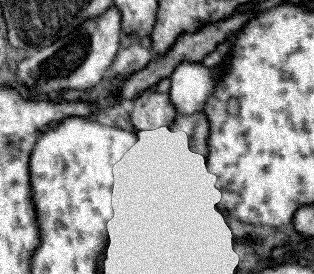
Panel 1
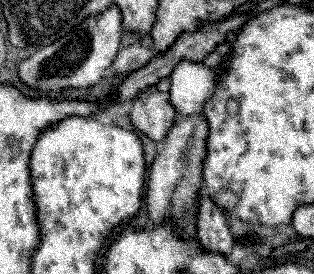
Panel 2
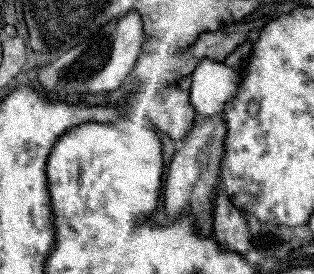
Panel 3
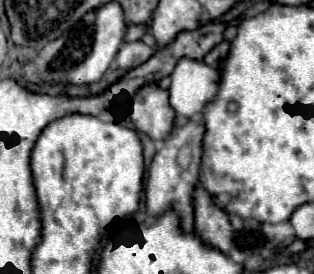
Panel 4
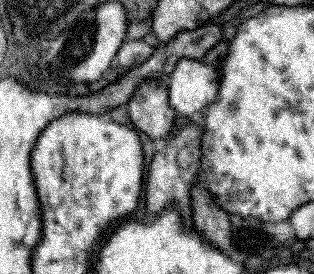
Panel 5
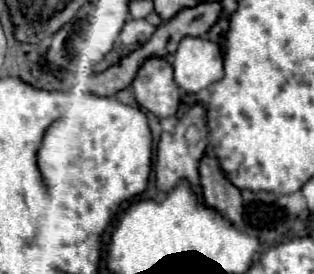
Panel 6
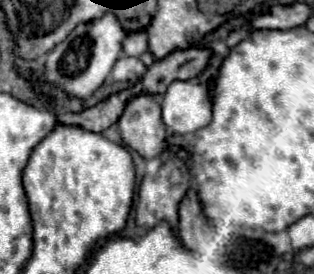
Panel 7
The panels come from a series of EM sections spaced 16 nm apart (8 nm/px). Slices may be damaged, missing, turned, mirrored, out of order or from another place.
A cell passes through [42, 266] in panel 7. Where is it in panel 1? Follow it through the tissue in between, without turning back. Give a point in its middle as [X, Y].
[87, 179]

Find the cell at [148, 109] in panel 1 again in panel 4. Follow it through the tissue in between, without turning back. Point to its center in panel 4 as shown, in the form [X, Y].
[150, 111]

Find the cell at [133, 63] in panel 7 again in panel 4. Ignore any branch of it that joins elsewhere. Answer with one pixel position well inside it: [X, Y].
[132, 55]

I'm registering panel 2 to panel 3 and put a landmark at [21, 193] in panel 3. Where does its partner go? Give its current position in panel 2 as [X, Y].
[5, 188]

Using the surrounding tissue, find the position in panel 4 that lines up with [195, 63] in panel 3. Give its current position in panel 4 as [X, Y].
[174, 63]

